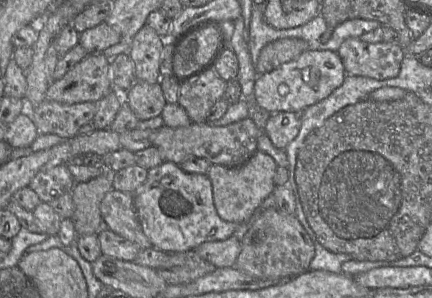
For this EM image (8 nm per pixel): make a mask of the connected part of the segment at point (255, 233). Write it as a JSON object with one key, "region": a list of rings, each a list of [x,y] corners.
{"region":[[[269,209],[246,232],[234,267],[262,279],[287,280],[308,271],[314,255],[314,244],[296,216]]]}

